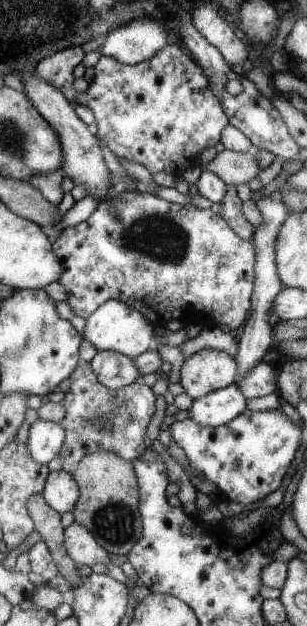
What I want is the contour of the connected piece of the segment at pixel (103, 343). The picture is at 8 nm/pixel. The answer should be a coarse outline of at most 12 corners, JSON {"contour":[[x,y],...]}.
{"contour":[[110,299],[86,319],[98,352],[134,359],[155,350],[153,323]]}

